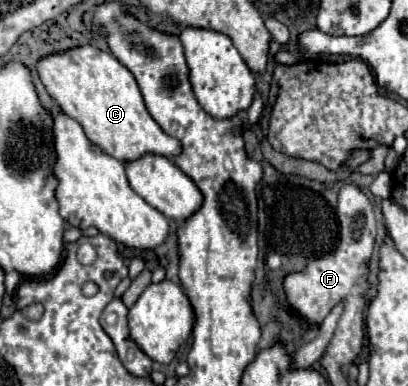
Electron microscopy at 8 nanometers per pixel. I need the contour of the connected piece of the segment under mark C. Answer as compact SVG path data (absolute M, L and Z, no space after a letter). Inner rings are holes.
M90 44L48 54L36 62L38 76L56 104L78 120L96 146L118 160L134 160L146 152L166 158L180 152L180 142L162 132L144 106L140 88L132 72L112 54L100 52Z

